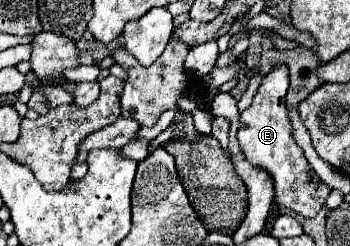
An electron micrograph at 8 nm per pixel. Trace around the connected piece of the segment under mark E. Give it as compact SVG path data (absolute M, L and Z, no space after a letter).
M279 63L271 73L263 77L253 103L245 111L241 111L241 127L237 131L237 141L253 165L271 173L275 181L275 201L279 205L293 209L301 217L315 217L331 189L315 175L315 171L303 155L303 149L293 139L293 125L287 117L285 107L287 87L289 69L287 65Z

